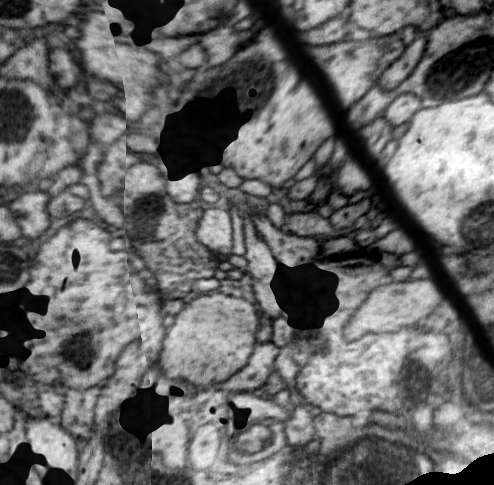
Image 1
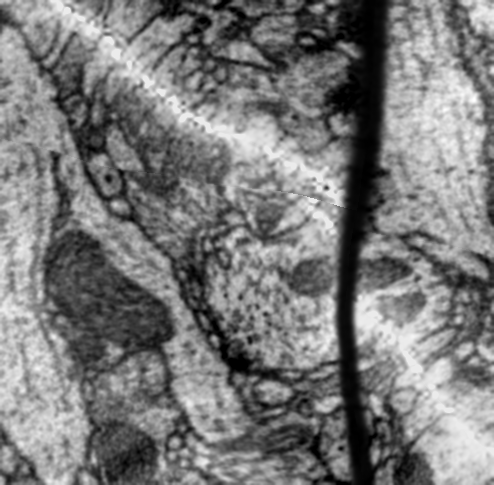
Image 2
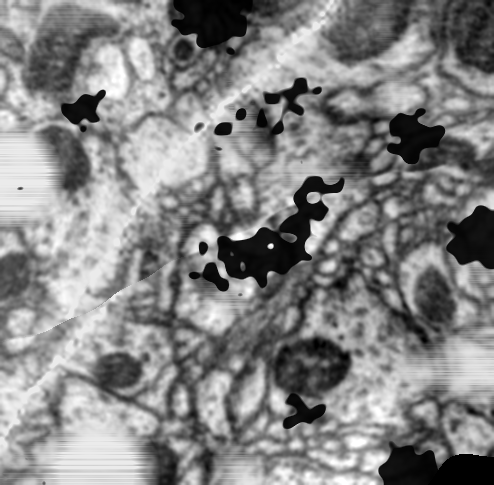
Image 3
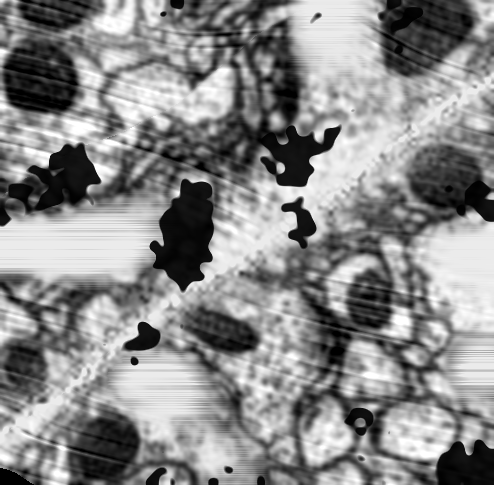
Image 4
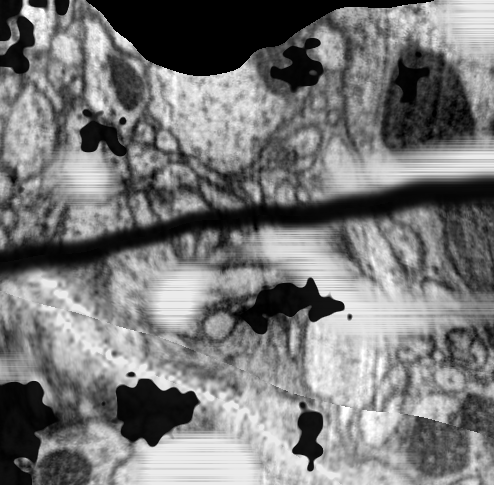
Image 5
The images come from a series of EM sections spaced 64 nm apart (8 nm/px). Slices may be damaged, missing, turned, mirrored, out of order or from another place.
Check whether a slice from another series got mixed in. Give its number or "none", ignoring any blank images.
2

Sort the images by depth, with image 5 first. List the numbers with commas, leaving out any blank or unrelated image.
5, 1, 3, 4

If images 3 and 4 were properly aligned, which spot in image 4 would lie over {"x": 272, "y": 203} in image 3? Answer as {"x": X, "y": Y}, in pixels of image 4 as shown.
{"x": 269, "y": 189}

